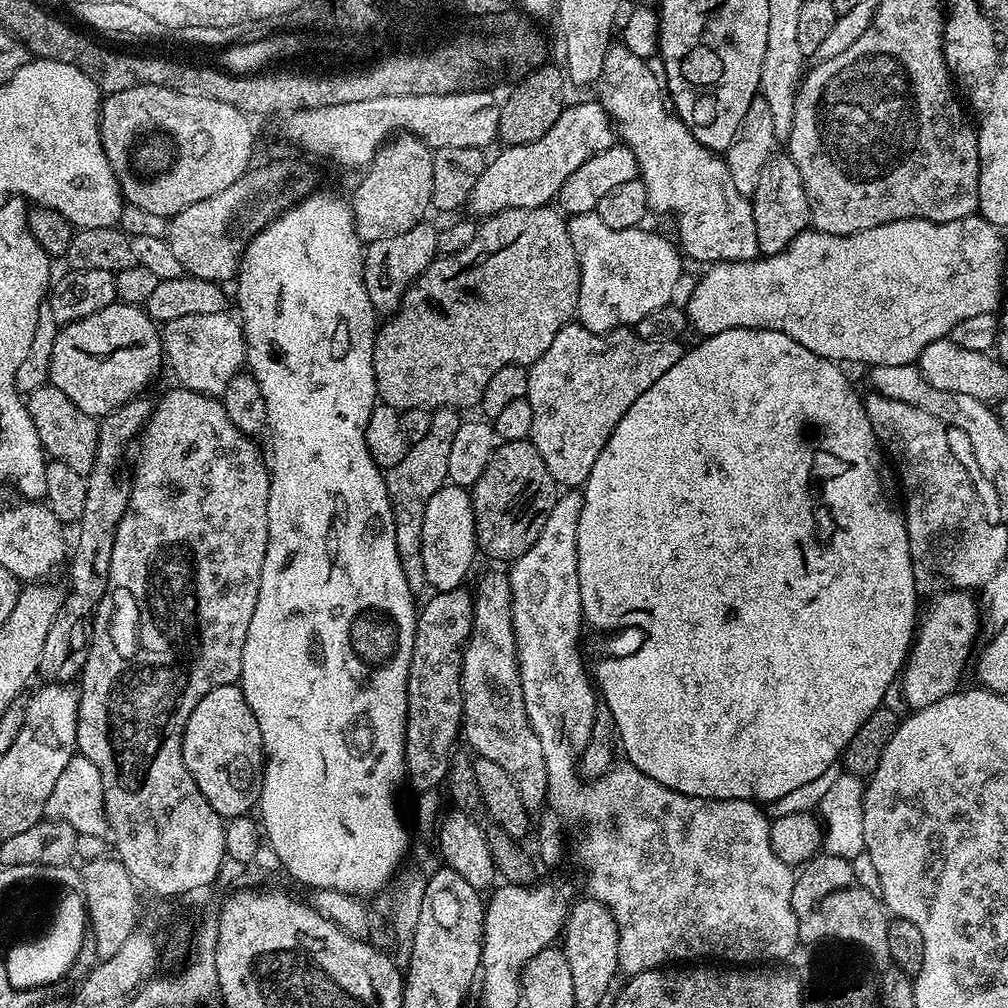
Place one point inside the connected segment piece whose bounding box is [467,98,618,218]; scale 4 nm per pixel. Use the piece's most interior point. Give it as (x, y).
(529, 175)

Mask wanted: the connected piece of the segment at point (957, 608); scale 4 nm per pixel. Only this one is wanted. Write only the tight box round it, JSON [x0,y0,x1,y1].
[902,590,982,709]

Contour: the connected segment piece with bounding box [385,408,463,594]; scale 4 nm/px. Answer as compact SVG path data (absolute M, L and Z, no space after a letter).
M437 408L432 412L429 433L421 441L409 445L402 462L385 471L387 494L391 499L394 520L395 546L398 548L402 572L414 594L425 591L428 585L422 561L422 525L426 504L444 487L448 480L451 443L463 424L461 413L454 408Z

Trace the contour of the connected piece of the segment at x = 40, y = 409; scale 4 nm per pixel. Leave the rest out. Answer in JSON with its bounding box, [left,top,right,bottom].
[26,382,98,477]

